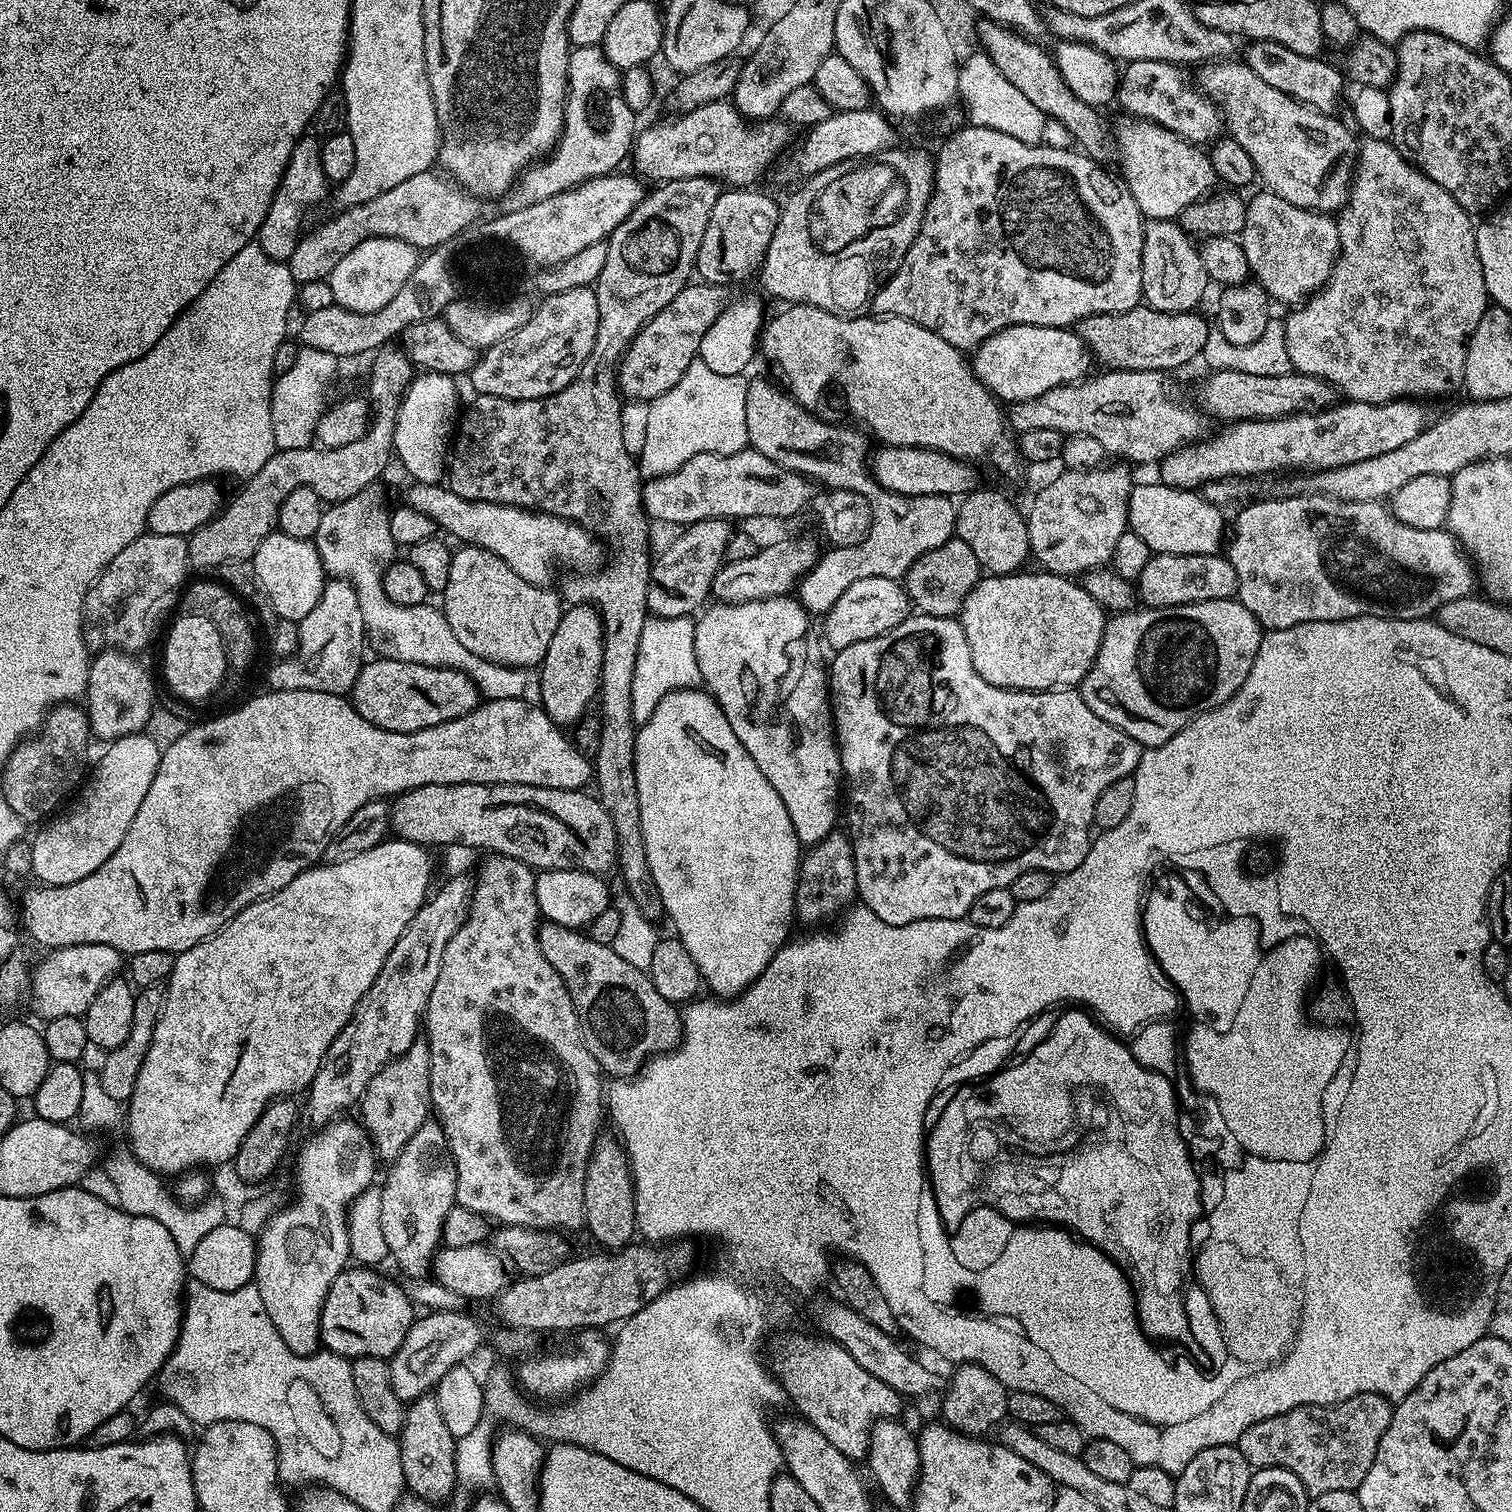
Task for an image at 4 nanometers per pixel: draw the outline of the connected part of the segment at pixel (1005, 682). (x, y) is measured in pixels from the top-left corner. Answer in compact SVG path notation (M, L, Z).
M1020 570L1013 575L985 575L974 586L974 590L970 590L966 602L961 606L958 619L966 634L966 642L970 642L970 658L974 658L974 670L978 670L978 674L982 674L982 678L986 678L986 682L999 688L1014 688L1018 692L1047 692L1079 686L1098 654L1098 646L1102 646L1106 610L1093 596L1086 594L1083 583L1077 582L1075 579L1067 576L1055 576L1053 572L1043 570L1026 571Z

